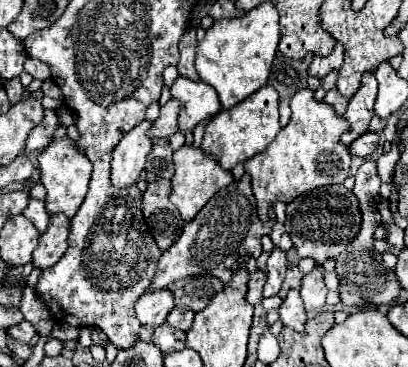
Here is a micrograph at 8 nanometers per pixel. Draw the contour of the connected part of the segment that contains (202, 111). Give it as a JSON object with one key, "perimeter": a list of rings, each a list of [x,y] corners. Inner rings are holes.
{"perimeter":[[[179,77],[171,87],[171,97],[181,101],[181,115],[179,115],[179,131],[191,133],[201,121],[215,117],[221,111],[219,97],[215,89],[207,87],[203,81],[191,81]]]}

